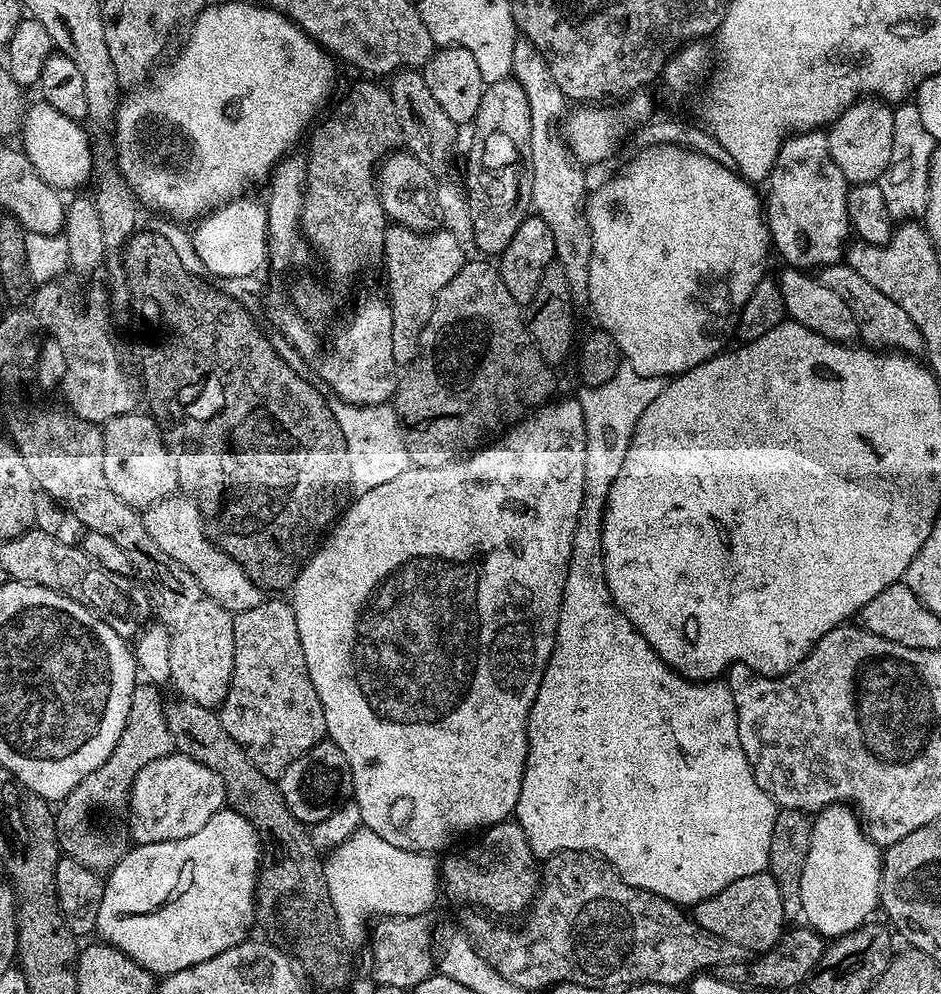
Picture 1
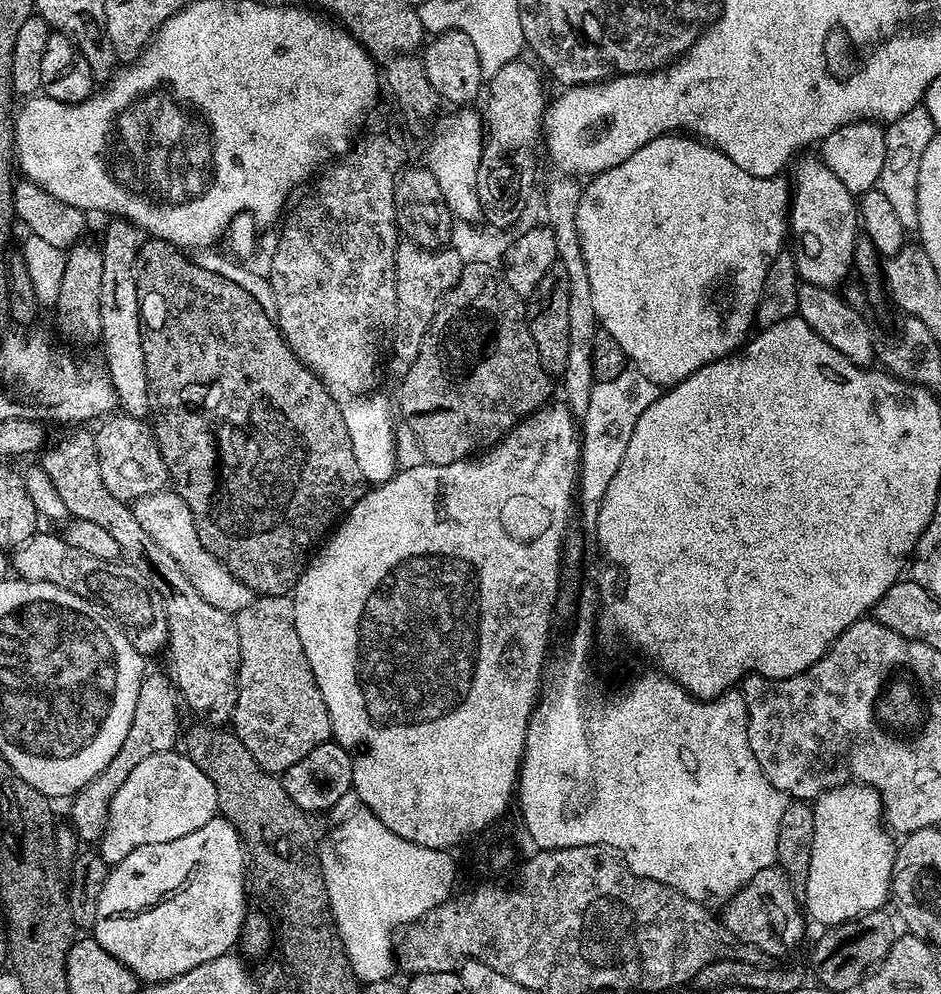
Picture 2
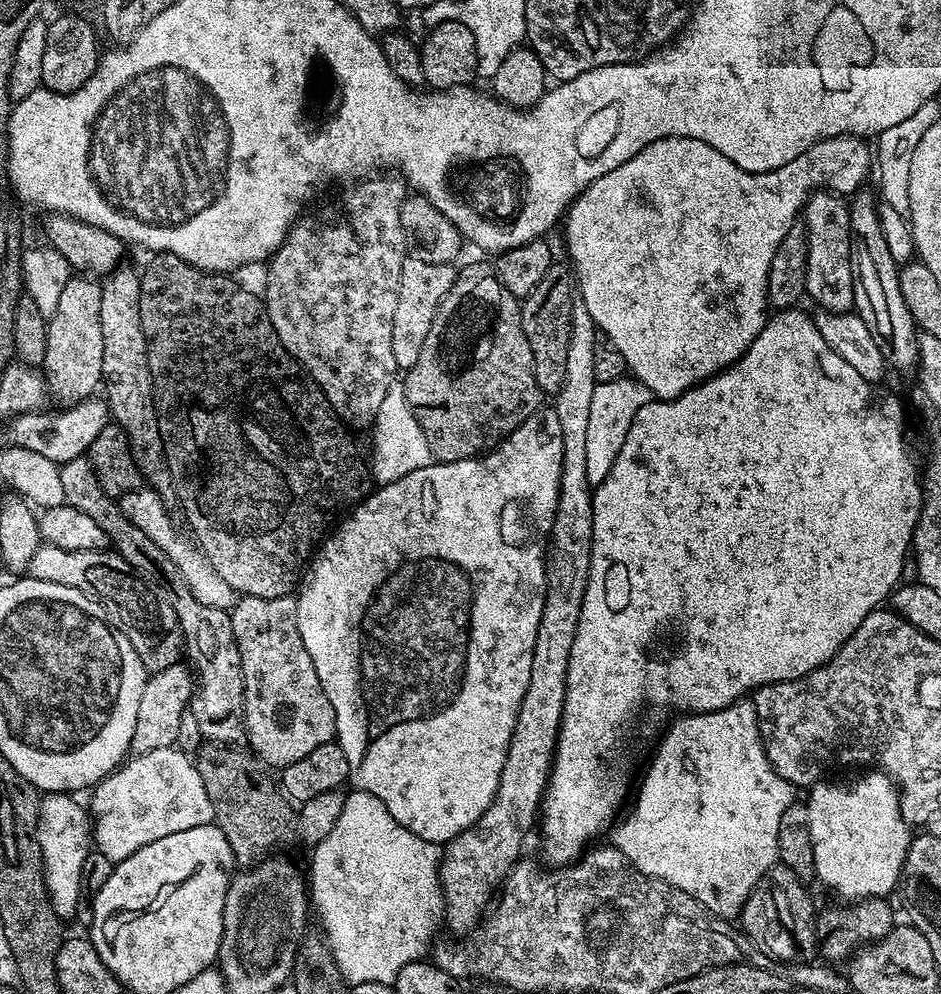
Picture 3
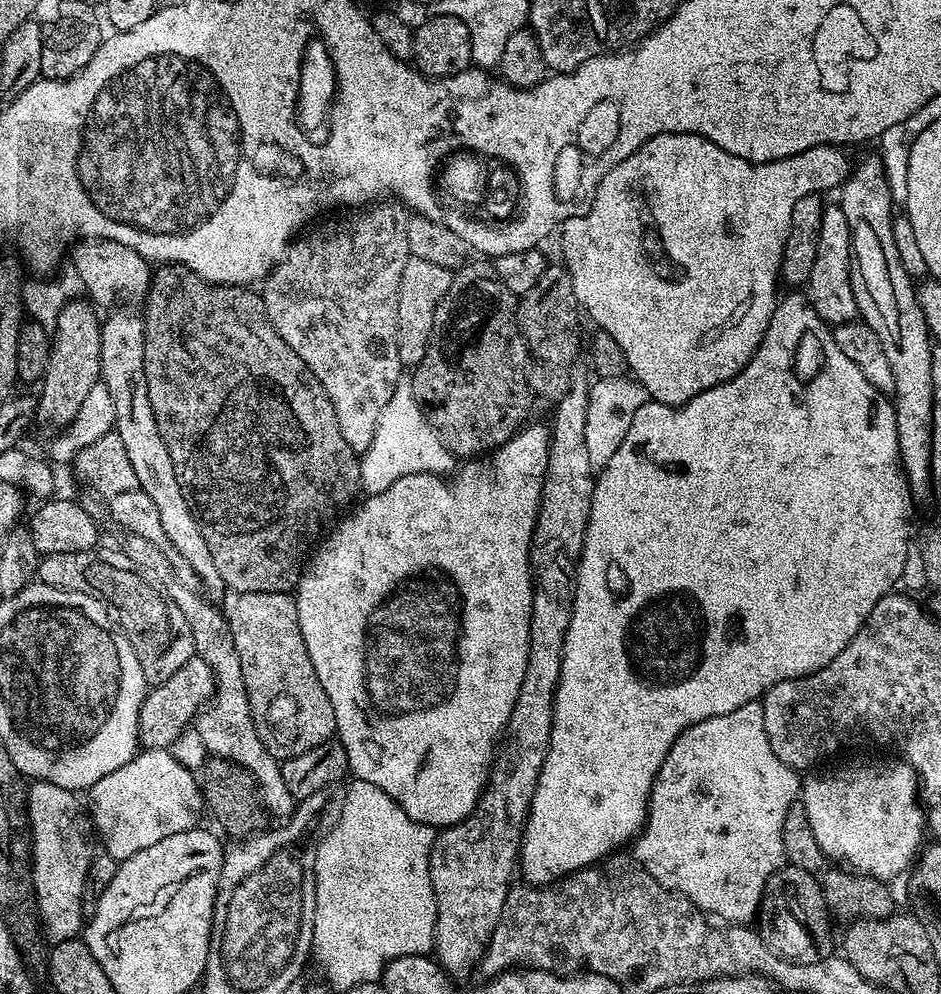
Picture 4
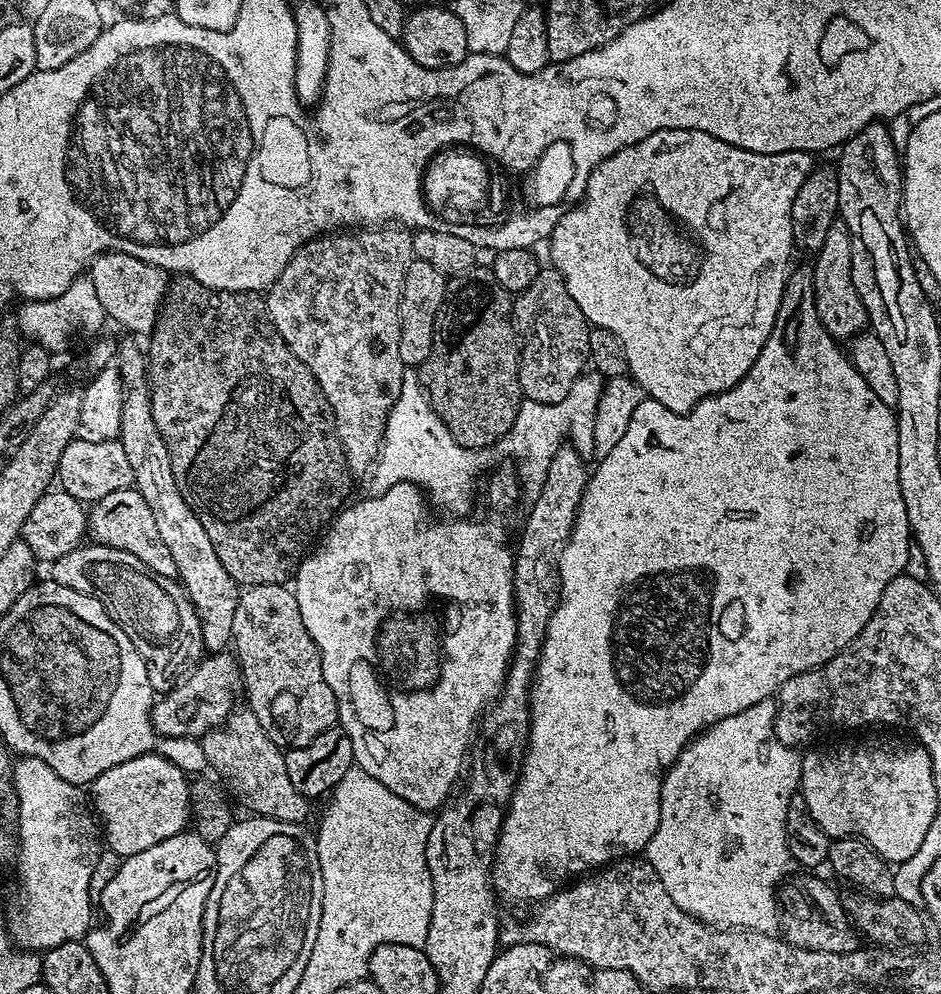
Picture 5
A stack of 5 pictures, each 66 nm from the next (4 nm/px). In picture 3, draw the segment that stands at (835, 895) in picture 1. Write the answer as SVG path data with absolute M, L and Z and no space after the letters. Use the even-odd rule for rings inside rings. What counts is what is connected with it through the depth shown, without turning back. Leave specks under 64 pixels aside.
M868 770L865 776L856 776L853 780L828 780L829 778L821 779L819 782L812 785L806 792L806 803L808 813L810 814L810 842L814 842L814 876L815 879L820 879L828 888L833 888L838 895L841 896L841 901L855 902L858 900L869 900L871 896L879 896L881 898L891 897L891 892L897 891L898 885L902 880L904 870L904 859L908 853L908 848L912 845L914 835L913 829L902 818L902 810L900 809L900 790L896 787L896 781L887 776L885 772L879 770Z

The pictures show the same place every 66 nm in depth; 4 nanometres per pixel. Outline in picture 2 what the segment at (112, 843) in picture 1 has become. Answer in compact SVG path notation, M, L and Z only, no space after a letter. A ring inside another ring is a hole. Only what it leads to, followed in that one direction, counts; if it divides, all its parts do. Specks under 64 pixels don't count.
M145 675L142 686L138 690L138 706L134 706L134 722L130 722L130 730L126 734L126 742L122 742L122 747L118 754L94 778L85 788L80 789L75 796L71 797L72 804L72 821L70 827L81 841L92 840L99 841L104 834L104 827L108 821L108 807L110 798L130 778L130 770L142 762L142 758L150 758L150 754L159 752L171 752L178 744L178 728L176 732L176 700L178 704L178 693L169 677ZM84 839L84 840L83 840Z

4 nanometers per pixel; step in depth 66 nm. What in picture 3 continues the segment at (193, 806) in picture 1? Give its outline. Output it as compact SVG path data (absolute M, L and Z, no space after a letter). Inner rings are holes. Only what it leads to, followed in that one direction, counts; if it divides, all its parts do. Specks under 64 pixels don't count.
M173 746L162 750L150 750L141 756L133 755L111 776L107 776L91 789L90 819L94 848L107 860L113 862L125 860L130 858L130 854L142 850L142 846L158 842L158 838L166 838L169 834L178 834L182 830L194 830L194 826L213 823L210 794L206 794L202 774L198 774L193 757L189 753L187 756L186 753L179 752L178 749L179 747Z

